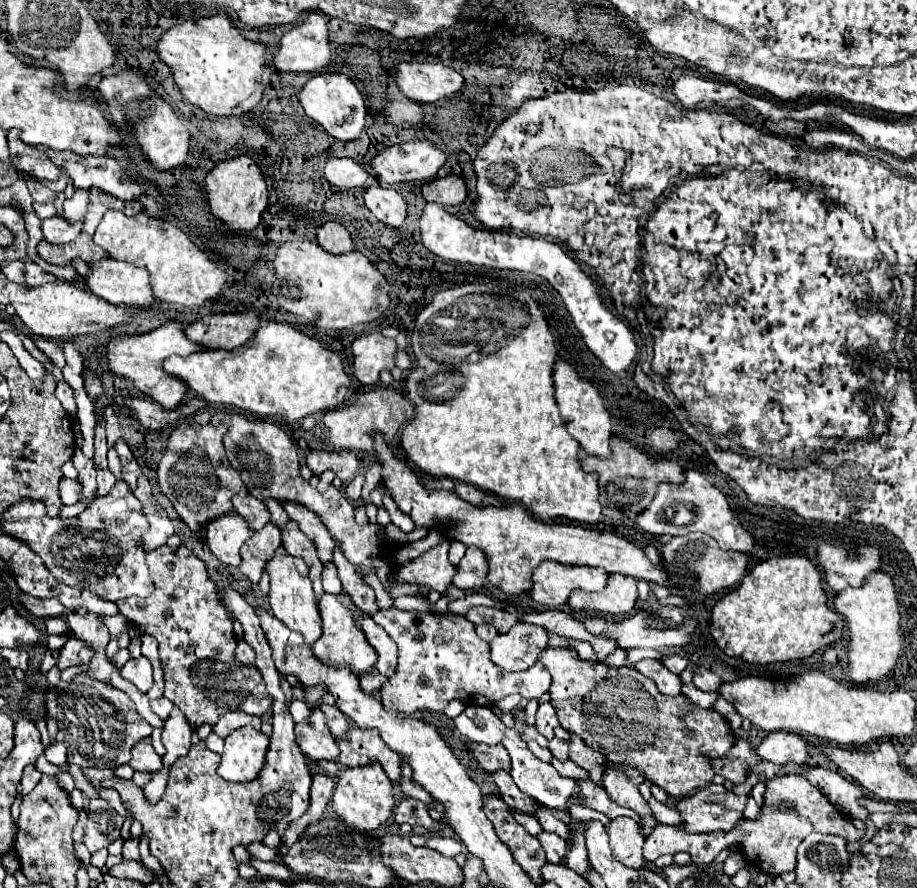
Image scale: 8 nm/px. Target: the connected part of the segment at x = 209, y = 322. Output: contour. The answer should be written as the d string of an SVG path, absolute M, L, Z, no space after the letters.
M218 313L206 315L186 327L188 339L206 345L208 349L240 347L258 331L260 317L256 313Z

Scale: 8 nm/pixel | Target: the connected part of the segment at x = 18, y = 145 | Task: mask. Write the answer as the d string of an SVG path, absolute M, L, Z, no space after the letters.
M8 131L8 145L10 145L10 161L16 169L22 169L36 179L50 179L56 181L60 177L58 167L48 159L48 155L36 147L26 147L22 139L18 139L18 131Z

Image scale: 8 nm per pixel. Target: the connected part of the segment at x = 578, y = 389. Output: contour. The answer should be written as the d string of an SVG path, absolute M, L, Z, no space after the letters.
M558 361L554 365L554 387L556 387L556 403L560 407L560 415L566 423L568 433L582 445L582 449L590 455L608 459L610 457L610 437L612 437L612 415L606 409L598 389L582 379L566 361Z

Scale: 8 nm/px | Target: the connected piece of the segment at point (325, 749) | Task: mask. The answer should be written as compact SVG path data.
M318 707L310 709L308 719L296 723L296 741L300 749L314 761L338 757L338 745L326 725L324 713Z

